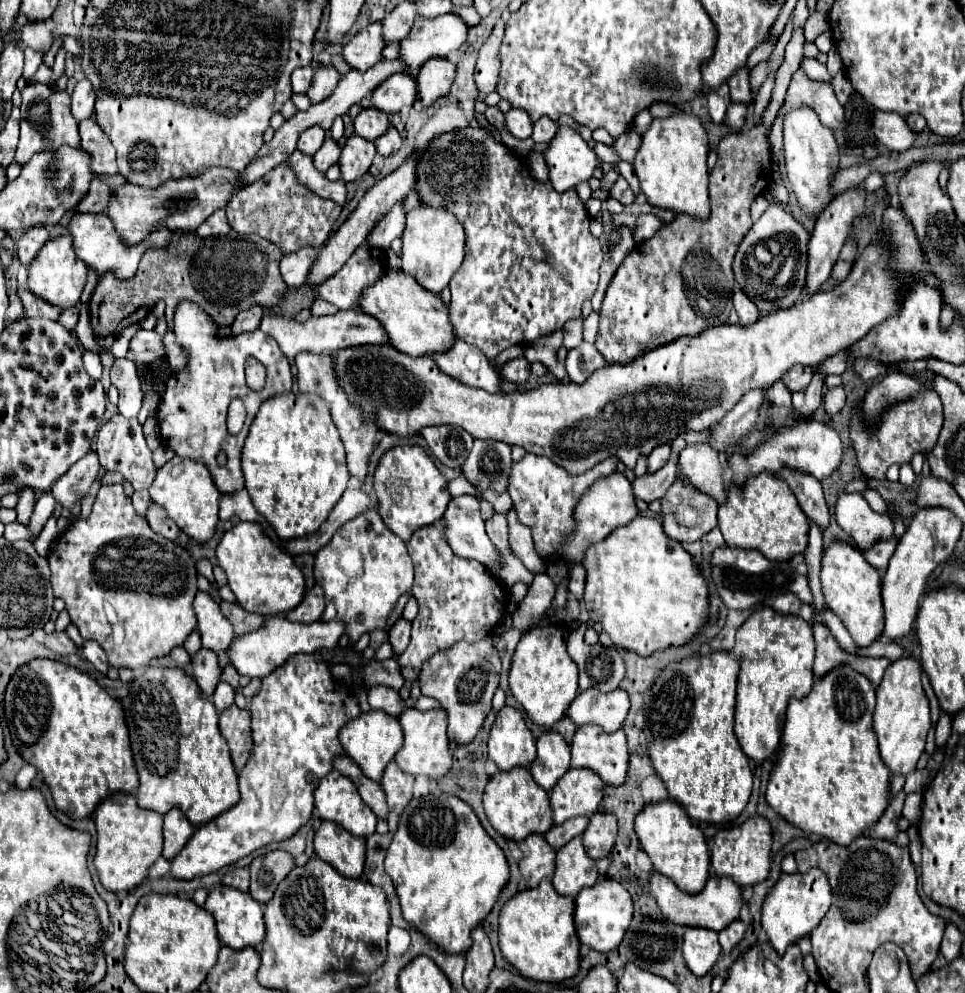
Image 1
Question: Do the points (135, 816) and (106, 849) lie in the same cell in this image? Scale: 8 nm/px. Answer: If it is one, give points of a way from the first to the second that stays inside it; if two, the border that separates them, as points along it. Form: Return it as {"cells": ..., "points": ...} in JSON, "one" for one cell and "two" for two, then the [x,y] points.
{"cells":"one","points":[[119,832]]}

